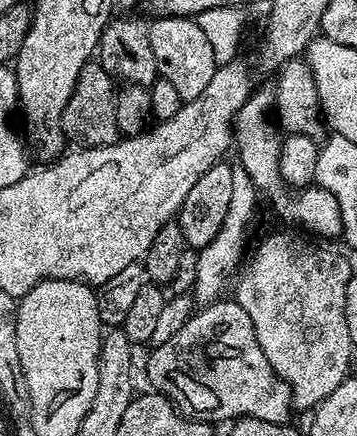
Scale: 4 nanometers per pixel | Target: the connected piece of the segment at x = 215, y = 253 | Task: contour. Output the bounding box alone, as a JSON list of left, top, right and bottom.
[191,166,259,309]

